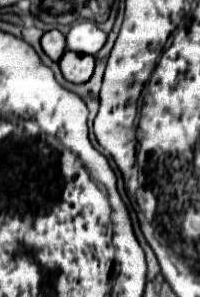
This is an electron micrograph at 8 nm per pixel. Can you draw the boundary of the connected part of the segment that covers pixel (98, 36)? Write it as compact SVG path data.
M77 21L67 33L67 49L95 55L105 45L107 35L93 21Z

